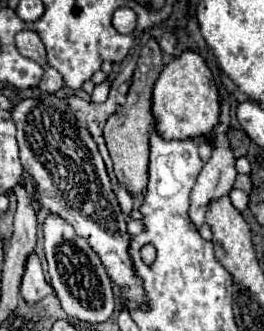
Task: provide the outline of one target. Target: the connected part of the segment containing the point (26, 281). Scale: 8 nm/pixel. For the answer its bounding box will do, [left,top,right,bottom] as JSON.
[20,252,54,302]

